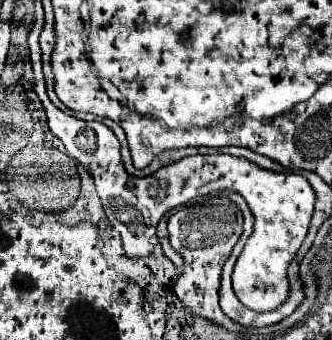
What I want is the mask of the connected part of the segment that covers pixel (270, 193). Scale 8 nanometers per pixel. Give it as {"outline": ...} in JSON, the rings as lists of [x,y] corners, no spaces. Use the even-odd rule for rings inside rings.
{"outline":[[[33,23],[31,25],[31,31],[29,31],[29,53],[31,53],[31,65],[33,65],[33,73],[35,73],[35,83],[33,83],[33,91],[37,93],[37,97],[41,99],[41,103],[43,103],[43,109],[45,109],[45,113],[47,113],[47,123],[49,123],[49,129],[51,129],[51,133],[57,137],[57,139],[61,139],[61,143],[65,145],[65,149],[67,149],[67,153],[71,155],[71,157],[75,157],[85,169],[87,169],[87,173],[93,177],[93,181],[95,181],[95,189],[97,189],[97,193],[99,193],[99,197],[101,197],[101,203],[103,203],[103,209],[105,209],[105,215],[107,215],[107,219],[109,219],[109,223],[113,225],[113,229],[115,231],[119,231],[119,235],[121,235],[121,241],[123,241],[123,249],[125,249],[125,253],[129,255],[129,257],[145,257],[145,255],[149,255],[151,251],[153,251],[153,245],[149,243],[149,239],[153,239],[153,231],[155,231],[155,227],[157,227],[157,223],[159,223],[159,219],[167,213],[167,211],[171,211],[171,209],[175,209],[175,207],[179,207],[179,205],[183,205],[183,203],[187,203],[187,201],[191,201],[191,199],[195,199],[195,197],[199,197],[199,195],[209,195],[209,193],[213,193],[213,191],[223,191],[223,189],[233,189],[233,191],[237,191],[245,201],[247,201],[247,207],[251,209],[251,213],[253,213],[253,217],[255,217],[255,225],[253,225],[253,233],[251,233],[251,237],[247,239],[247,243],[245,243],[245,247],[243,247],[243,251],[241,251],[241,255],[239,255],[239,259],[237,259],[237,263],[235,263],[235,271],[233,271],[233,289],[235,289],[235,295],[237,295],[237,299],[245,305],[245,307],[249,307],[249,309],[253,309],[253,311],[271,311],[271,309],[275,309],[275,307],[279,307],[283,301],[285,301],[285,297],[287,297],[287,289],[289,289],[289,283],[287,283],[287,267],[289,267],[289,263],[291,263],[291,259],[293,259],[293,255],[299,251],[299,247],[301,247],[301,243],[303,243],[303,239],[305,239],[305,235],[307,235],[307,229],[309,229],[309,221],[311,221],[311,215],[313,215],[313,205],[315,205],[315,193],[313,193],[313,187],[309,185],[309,181],[301,175],[301,173],[277,173],[277,171],[269,171],[269,169],[263,169],[263,167],[259,167],[259,165],[255,165],[255,163],[251,163],[251,161],[247,161],[245,157],[233,157],[233,155],[193,155],[193,157],[183,157],[181,161],[177,161],[177,163],[173,163],[173,165],[165,165],[165,167],[161,167],[161,169],[157,169],[153,175],[147,175],[147,177],[133,177],[133,175],[129,175],[127,171],[125,171],[125,167],[123,167],[123,163],[121,163],[121,153],[119,153],[119,141],[117,141],[117,137],[115,137],[115,133],[107,127],[107,125],[103,125],[103,123],[99,123],[99,121],[81,121],[81,119],[75,119],[75,117],[71,117],[71,115],[67,115],[67,113],[63,113],[61,109],[57,109],[51,101],[49,101],[49,97],[47,97],[47,89],[45,89],[45,77],[43,77],[43,71],[41,71],[41,49],[39,49],[39,27]]]}

